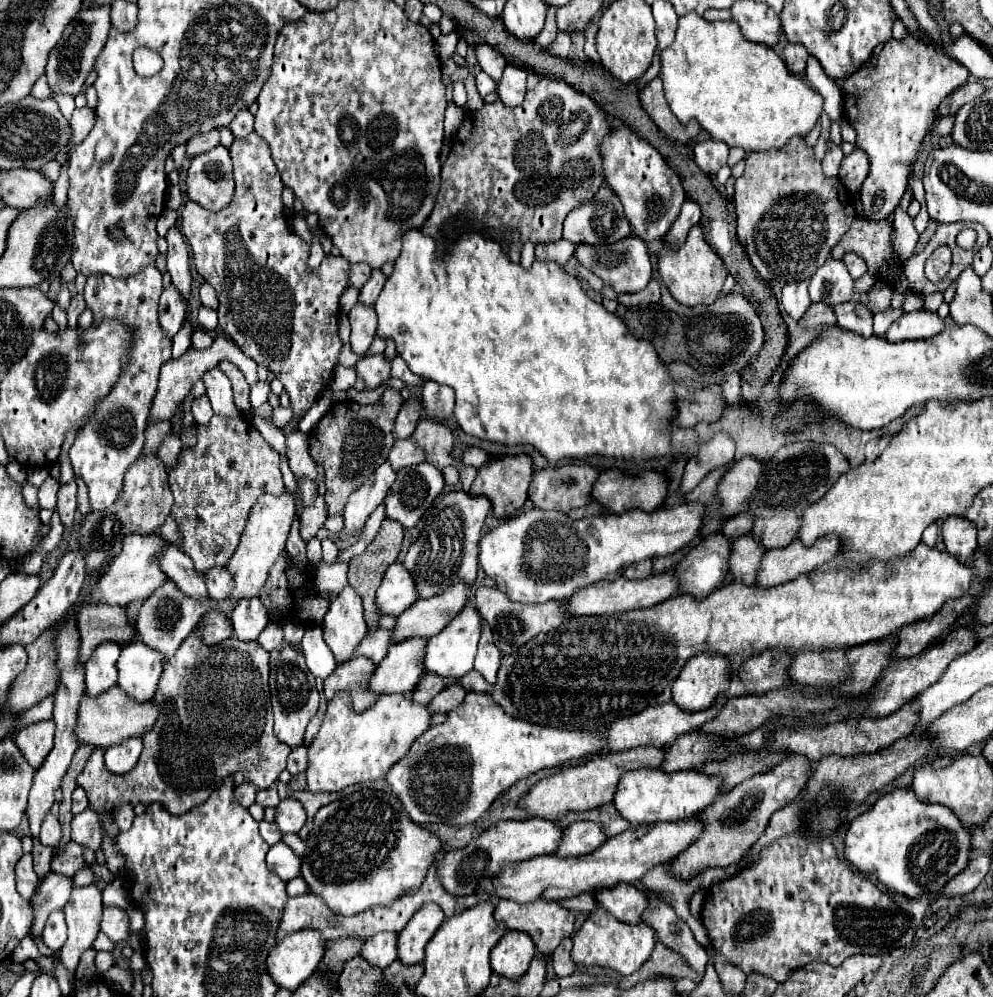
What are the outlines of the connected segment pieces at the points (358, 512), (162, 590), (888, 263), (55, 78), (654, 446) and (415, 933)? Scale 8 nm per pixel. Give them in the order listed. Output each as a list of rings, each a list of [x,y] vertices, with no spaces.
[[[383,463],[359,489],[355,489],[343,509],[343,519],[345,519],[345,527],[343,533],[345,535],[357,535],[367,517],[375,511],[377,505],[383,503],[389,487],[395,481],[395,471],[391,469],[389,463]]]
[[[165,581],[159,589],[155,589],[141,605],[139,613],[137,613],[137,635],[139,639],[149,645],[151,649],[155,649],[157,653],[163,655],[163,659],[169,659],[175,655],[177,647],[189,637],[189,633],[195,629],[195,625],[199,623],[199,619],[215,607],[215,601],[207,601],[207,599],[195,599],[185,595],[183,591],[177,589],[177,585],[173,585],[173,581]]]
[[[855,217],[843,241],[839,241],[839,245],[833,248],[831,257],[840,260],[845,253],[853,251],[867,261],[869,269],[881,273],[881,283],[891,285],[897,271],[897,259],[891,247],[891,233],[893,227],[885,219],[869,221]]]
[[[101,5],[101,7],[89,7],[79,11],[79,17],[75,17],[75,21],[71,21],[71,25],[67,25],[67,29],[63,31],[63,37],[59,39],[59,45],[55,45],[55,49],[51,49],[49,57],[53,57],[53,63],[47,63],[47,81],[51,87],[51,93],[55,95],[55,91],[63,91],[67,95],[77,95],[81,91],[81,87],[85,85],[85,79],[95,63],[95,57],[99,55],[99,51],[103,49],[107,35],[111,31],[111,5]]]
[[[411,231],[403,237],[403,249],[399,259],[395,261],[395,269],[389,275],[379,299],[375,301],[375,311],[379,317],[377,335],[385,339],[393,339],[397,343],[397,353],[405,359],[409,369],[415,375],[421,375],[425,379],[449,385],[455,391],[457,399],[457,411],[455,419],[459,427],[477,439],[503,443],[503,445],[533,445],[547,461],[549,465],[557,465],[559,461],[585,461],[593,455],[601,455],[607,459],[619,459],[631,465],[641,465],[651,459],[663,459],[673,457],[671,451],[671,421],[675,421],[677,413],[677,393],[675,393],[675,381],[667,367],[659,361],[655,347],[643,339],[637,339],[631,335],[627,325],[623,321],[605,311],[603,305],[595,303],[579,285],[577,277],[571,277],[563,271],[559,265],[541,263],[535,259],[531,269],[523,269],[517,263],[511,263],[509,257],[503,253],[499,243],[487,241],[479,233],[467,233],[463,235],[453,249],[449,249],[447,257],[443,261],[437,261],[437,249],[435,241],[429,241],[429,237],[423,237],[423,233]]]
[[[435,903],[421,905],[405,929],[399,933],[399,961],[405,965],[417,965],[425,961],[425,947],[443,925],[445,913]]]

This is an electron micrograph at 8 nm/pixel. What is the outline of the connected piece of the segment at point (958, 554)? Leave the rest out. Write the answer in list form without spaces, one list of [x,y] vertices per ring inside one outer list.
[[[947,517],[941,527],[945,551],[959,563],[965,563],[977,549],[977,533],[969,521],[961,517]]]

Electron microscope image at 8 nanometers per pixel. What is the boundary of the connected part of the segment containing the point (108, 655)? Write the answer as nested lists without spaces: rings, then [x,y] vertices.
[[[113,641],[101,643],[89,661],[85,663],[85,691],[95,697],[95,693],[103,693],[111,689],[117,681],[115,663],[121,655],[121,647]]]

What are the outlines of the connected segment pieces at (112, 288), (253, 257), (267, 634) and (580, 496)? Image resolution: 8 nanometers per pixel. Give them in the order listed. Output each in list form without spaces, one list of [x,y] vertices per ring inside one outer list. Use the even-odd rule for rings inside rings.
[[[145,265],[131,277],[111,277],[93,273],[85,283],[85,303],[93,311],[93,323],[115,319],[131,331],[131,349],[121,359],[121,375],[105,399],[99,399],[93,415],[87,417],[79,429],[73,447],[69,449],[71,465],[89,489],[91,511],[111,507],[119,495],[123,473],[139,457],[145,445],[145,431],[149,425],[153,397],[157,393],[159,367],[171,359],[171,337],[161,329],[157,319],[157,303],[163,291],[161,273],[155,265]]]
[[[251,133],[243,139],[235,139],[233,145],[229,147],[229,153],[231,153],[231,161],[233,161],[233,177],[235,177],[235,195],[233,195],[233,201],[221,209],[221,211],[209,211],[209,209],[203,209],[201,205],[197,205],[195,201],[187,201],[183,205],[183,211],[181,211],[181,233],[185,235],[189,247],[191,247],[191,253],[193,253],[193,263],[195,263],[195,269],[197,273],[207,281],[211,283],[211,287],[215,289],[217,293],[217,299],[219,299],[219,327],[227,333],[227,337],[243,351],[247,353],[249,357],[253,357],[253,361],[257,365],[265,365],[277,379],[281,379],[285,391],[289,393],[291,397],[291,407],[295,411],[295,417],[303,417],[307,413],[307,409],[315,403],[317,395],[321,393],[321,389],[329,387],[331,379],[333,379],[333,369],[337,367],[339,363],[339,353],[341,353],[341,347],[343,347],[343,341],[339,337],[339,299],[341,299],[341,293],[345,291],[345,287],[349,287],[349,267],[351,263],[345,259],[345,257],[333,257],[333,255],[325,255],[323,257],[323,263],[313,271],[313,273],[307,273],[307,259],[309,259],[309,243],[303,241],[299,235],[293,233],[291,225],[289,225],[289,219],[285,215],[285,207],[283,207],[283,201],[281,201],[281,191],[283,191],[283,181],[279,177],[279,171],[271,159],[271,153],[269,153],[269,145],[267,141],[263,141],[263,137],[259,137],[257,133]]]
[[[269,623],[267,629],[263,629],[263,633],[259,635],[257,643],[265,649],[265,651],[273,651],[279,649],[279,645],[283,643],[283,629],[279,623]]]
[[[563,465],[557,469],[545,467],[543,471],[535,471],[533,481],[529,485],[529,499],[537,509],[557,509],[567,513],[573,507],[583,507],[591,501],[591,487],[597,479],[599,471],[587,465]]]

